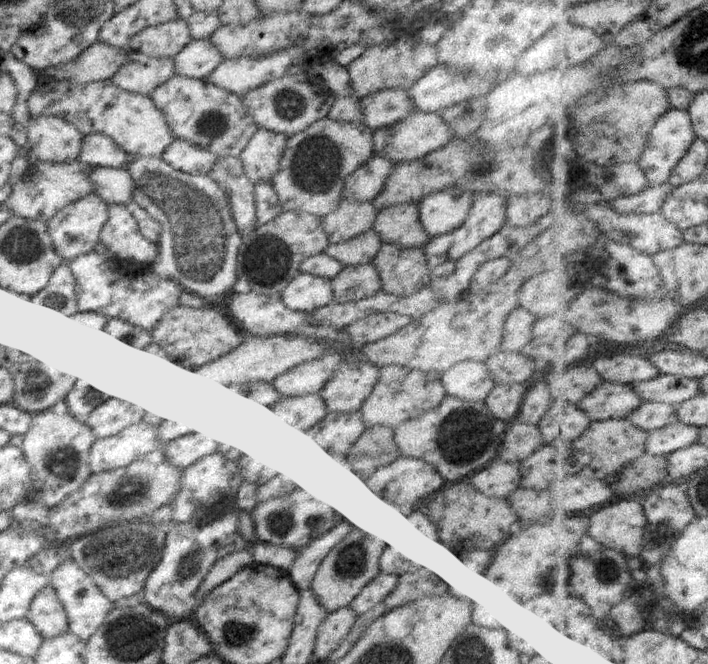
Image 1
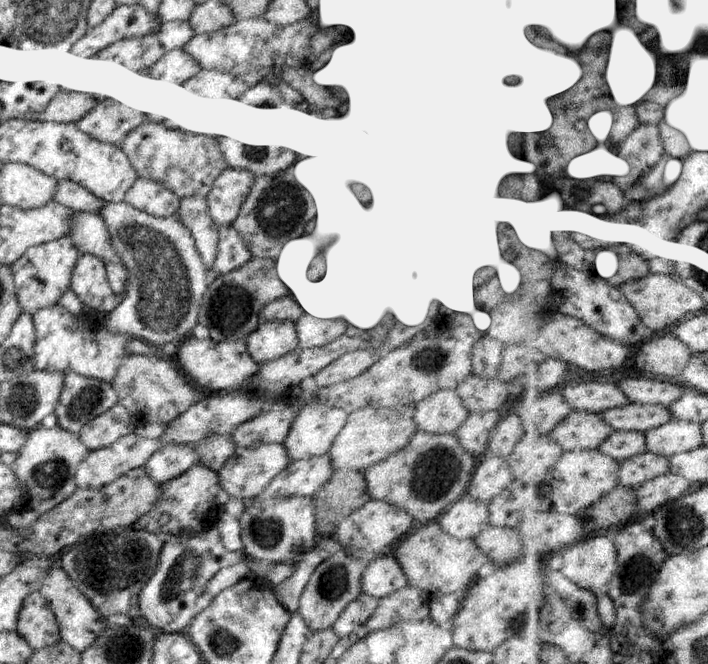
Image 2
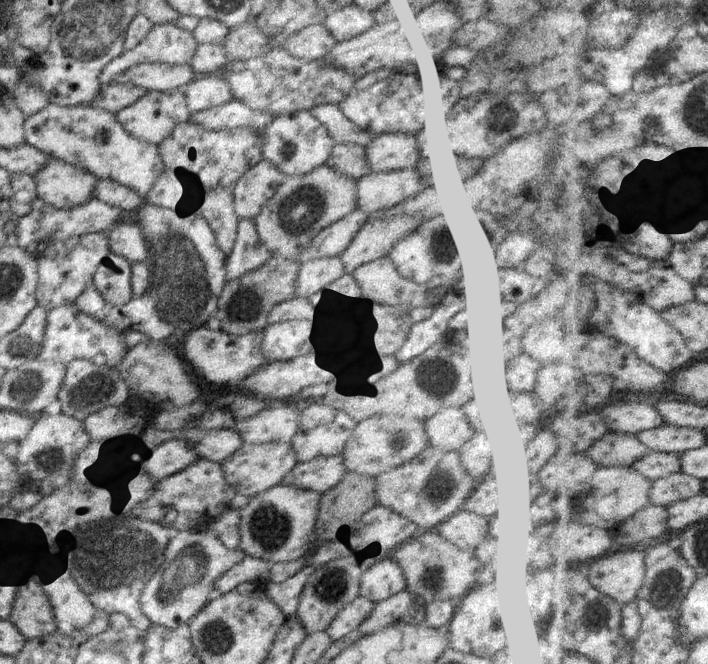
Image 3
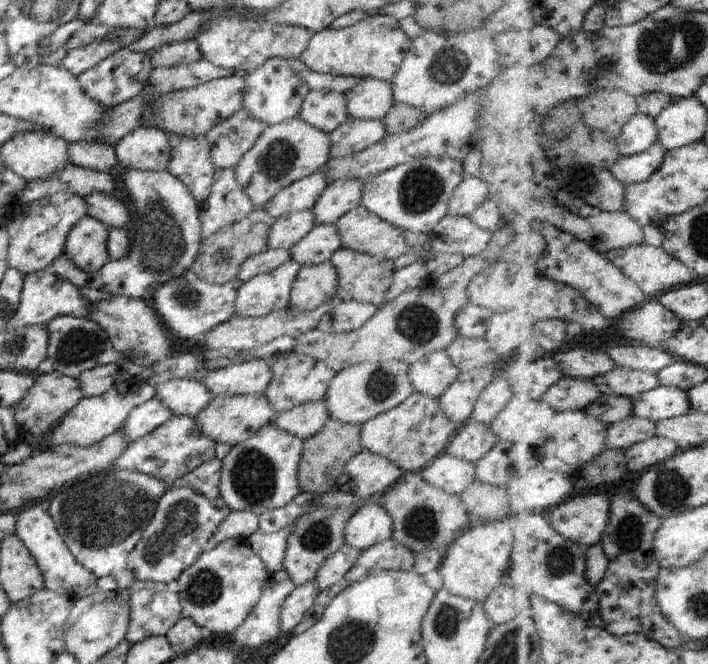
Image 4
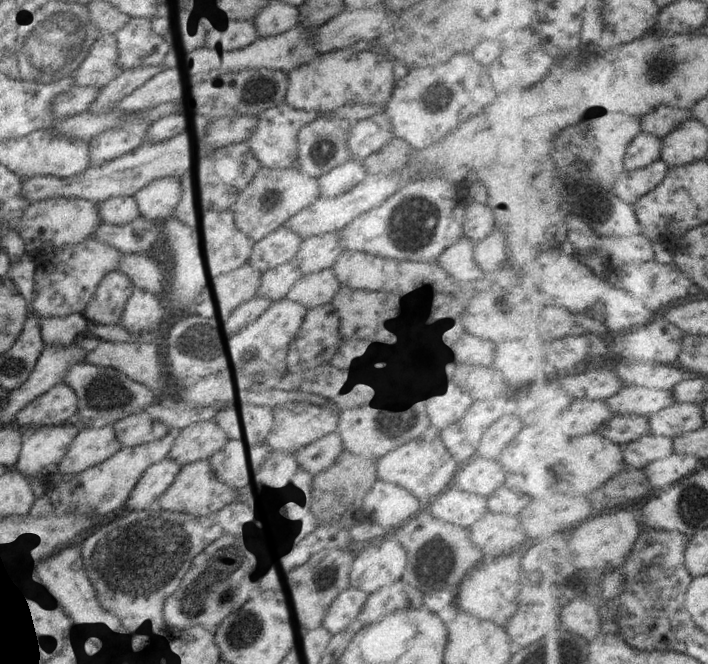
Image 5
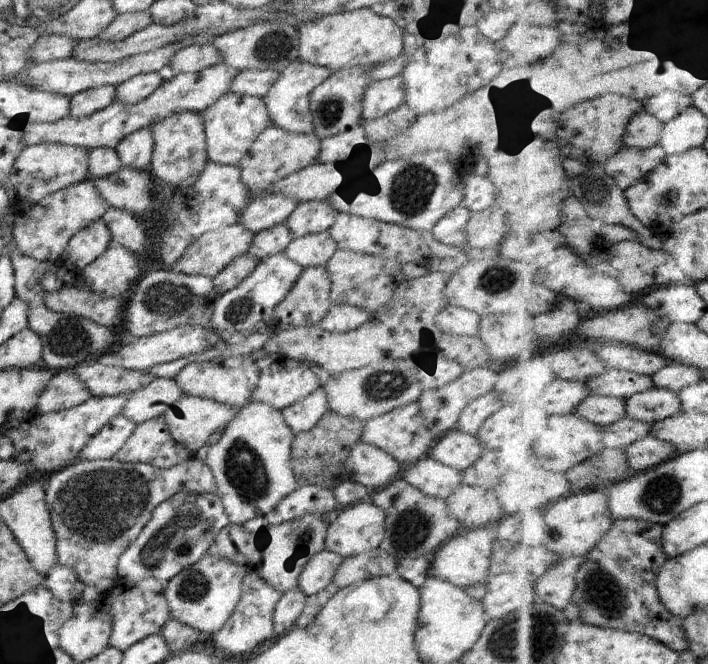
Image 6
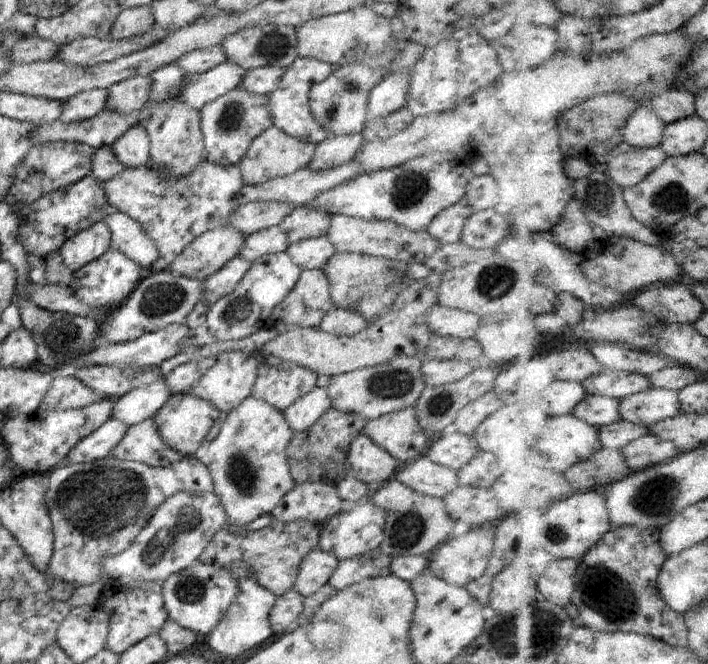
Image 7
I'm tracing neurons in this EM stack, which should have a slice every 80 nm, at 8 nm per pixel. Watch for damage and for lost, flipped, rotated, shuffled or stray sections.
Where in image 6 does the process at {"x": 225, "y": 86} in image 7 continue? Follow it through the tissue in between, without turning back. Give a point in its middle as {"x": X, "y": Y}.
{"x": 193, "y": 92}

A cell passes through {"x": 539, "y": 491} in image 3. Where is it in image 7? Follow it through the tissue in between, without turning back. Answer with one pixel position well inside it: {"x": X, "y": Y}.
{"x": 453, "y": 450}

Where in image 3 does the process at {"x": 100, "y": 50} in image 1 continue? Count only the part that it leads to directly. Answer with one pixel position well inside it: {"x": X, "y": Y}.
{"x": 114, "y": 98}

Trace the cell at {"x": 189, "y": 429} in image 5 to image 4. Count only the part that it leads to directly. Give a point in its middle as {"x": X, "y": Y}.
{"x": 189, "y": 397}

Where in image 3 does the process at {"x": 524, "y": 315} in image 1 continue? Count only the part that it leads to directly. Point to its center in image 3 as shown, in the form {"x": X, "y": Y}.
{"x": 521, "y": 375}

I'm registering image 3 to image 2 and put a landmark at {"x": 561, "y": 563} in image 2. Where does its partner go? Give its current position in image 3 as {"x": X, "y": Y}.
{"x": 590, "y": 573}

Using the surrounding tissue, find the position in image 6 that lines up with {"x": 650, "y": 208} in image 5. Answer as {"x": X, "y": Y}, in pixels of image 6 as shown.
{"x": 644, "y": 191}

